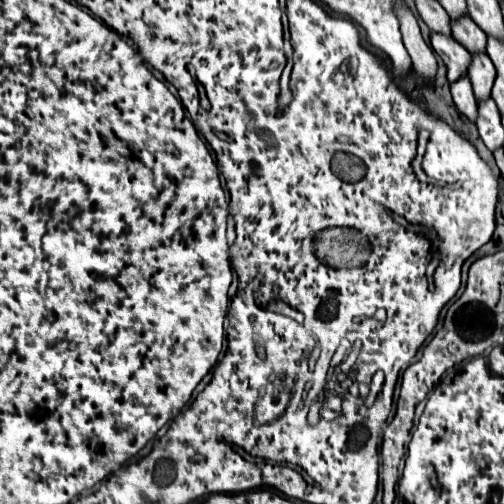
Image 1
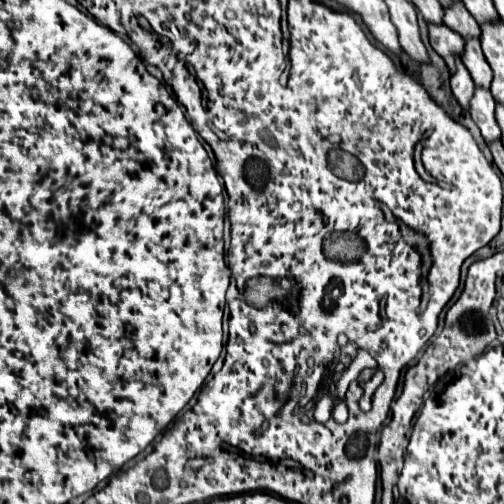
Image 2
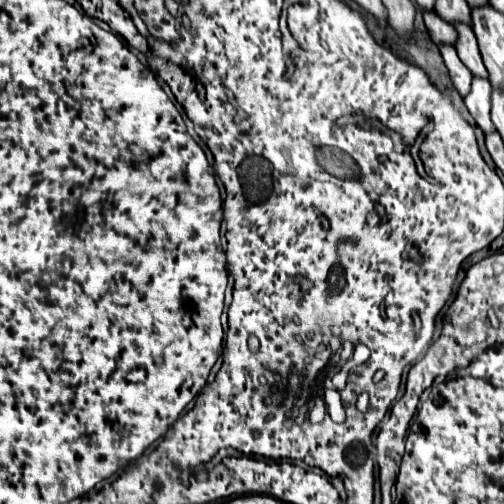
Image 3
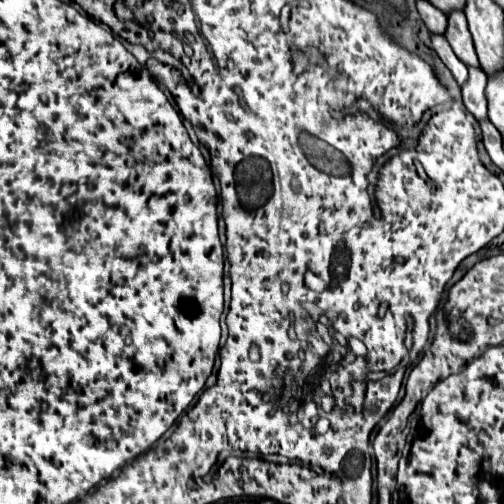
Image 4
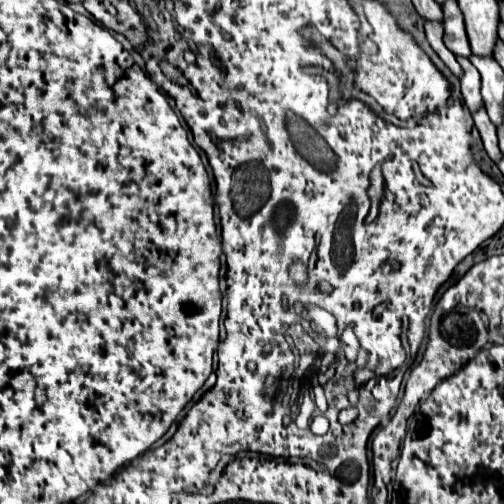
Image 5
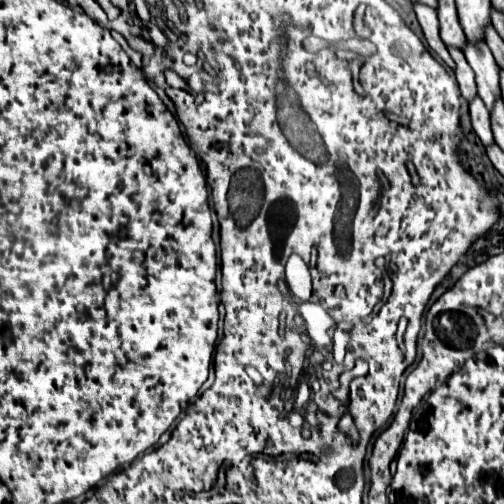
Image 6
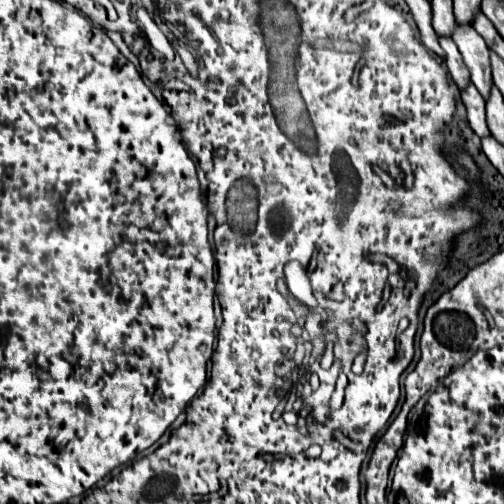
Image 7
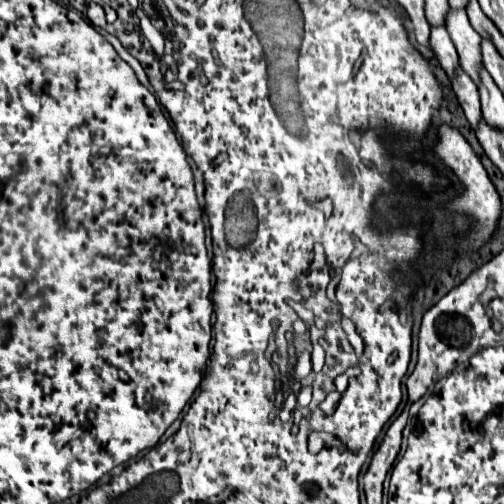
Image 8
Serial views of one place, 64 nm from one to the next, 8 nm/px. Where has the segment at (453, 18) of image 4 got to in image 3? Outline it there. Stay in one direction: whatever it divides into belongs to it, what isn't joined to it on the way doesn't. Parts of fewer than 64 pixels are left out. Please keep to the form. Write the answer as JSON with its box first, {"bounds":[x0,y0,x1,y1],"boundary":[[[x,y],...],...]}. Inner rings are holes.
{"bounds":[456,24,488,78],"boundary":[[[456,24],[458,30],[458,42],[456,42],[456,50],[460,60],[464,62],[464,66],[480,78],[488,78],[488,70],[484,68],[478,44],[476,44],[476,36],[472,32],[472,28],[468,28],[466,24]]]}

